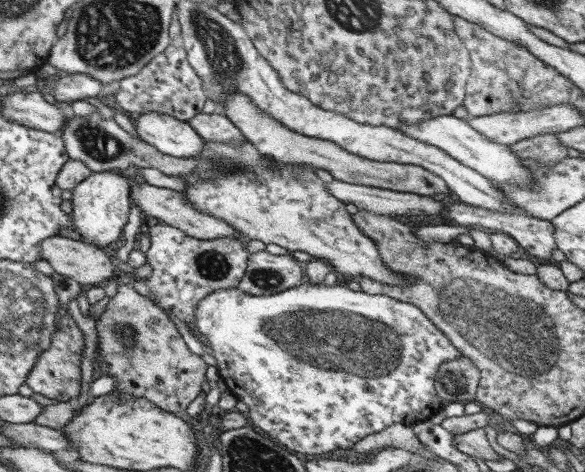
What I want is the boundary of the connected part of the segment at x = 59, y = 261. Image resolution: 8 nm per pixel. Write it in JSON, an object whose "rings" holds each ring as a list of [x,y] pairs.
{"rings":[[[60,235],[49,236],[49,238],[41,240],[41,242],[37,242],[37,249],[41,253],[41,258],[50,264],[53,272],[75,280],[83,288],[103,285],[106,281],[114,277],[115,270],[102,249],[83,241],[75,241]]]}

